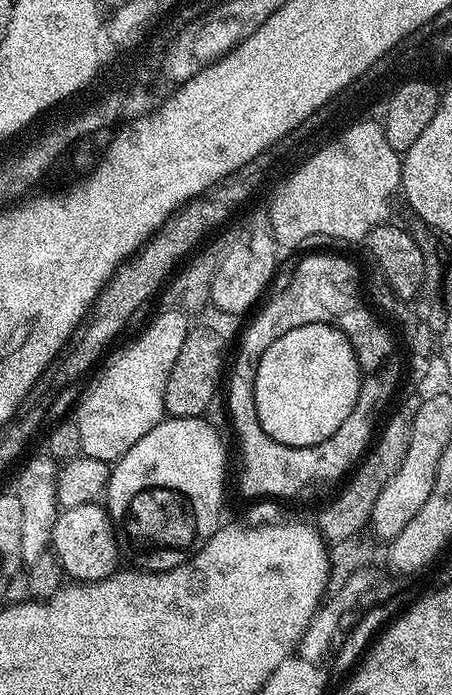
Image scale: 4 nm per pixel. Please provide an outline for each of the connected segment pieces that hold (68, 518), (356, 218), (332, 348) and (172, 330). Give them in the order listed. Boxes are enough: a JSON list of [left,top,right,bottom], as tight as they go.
[[50,502,122,584],[266,120,401,249],[254,324,362,448],[74,311,190,462]]

